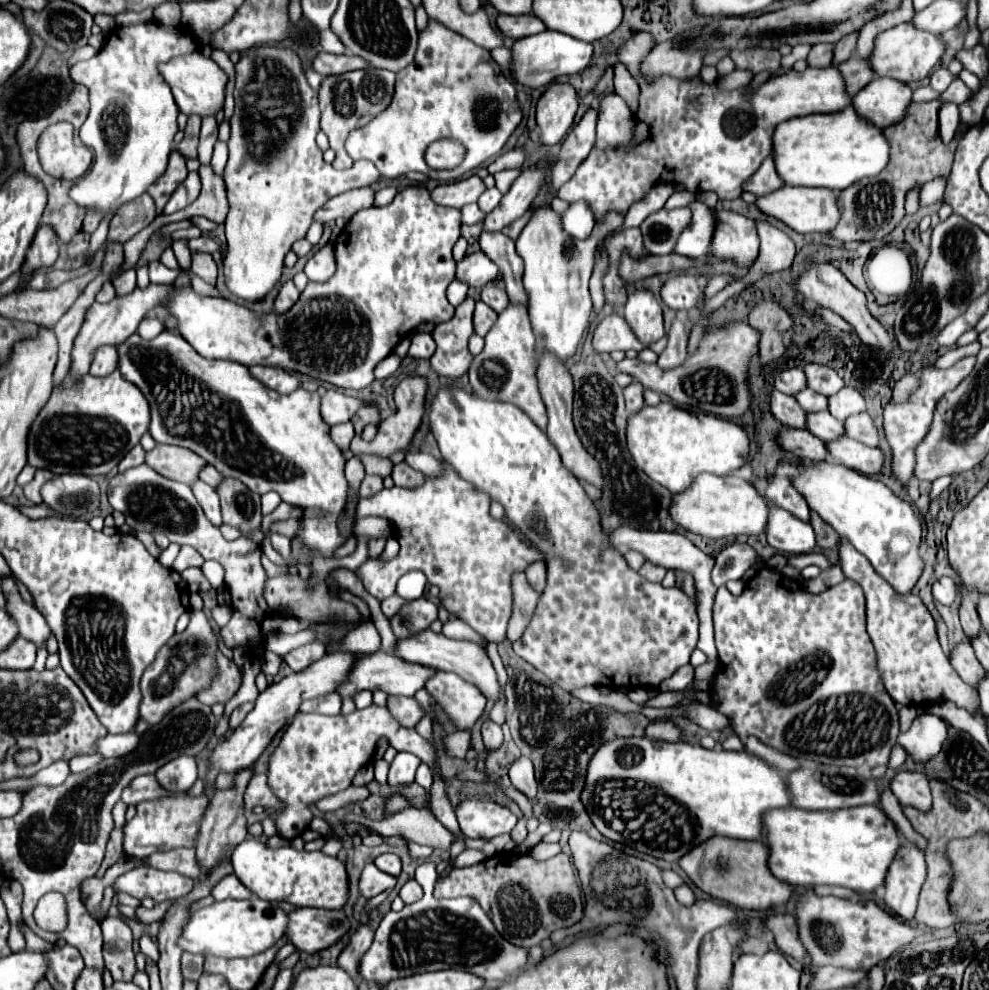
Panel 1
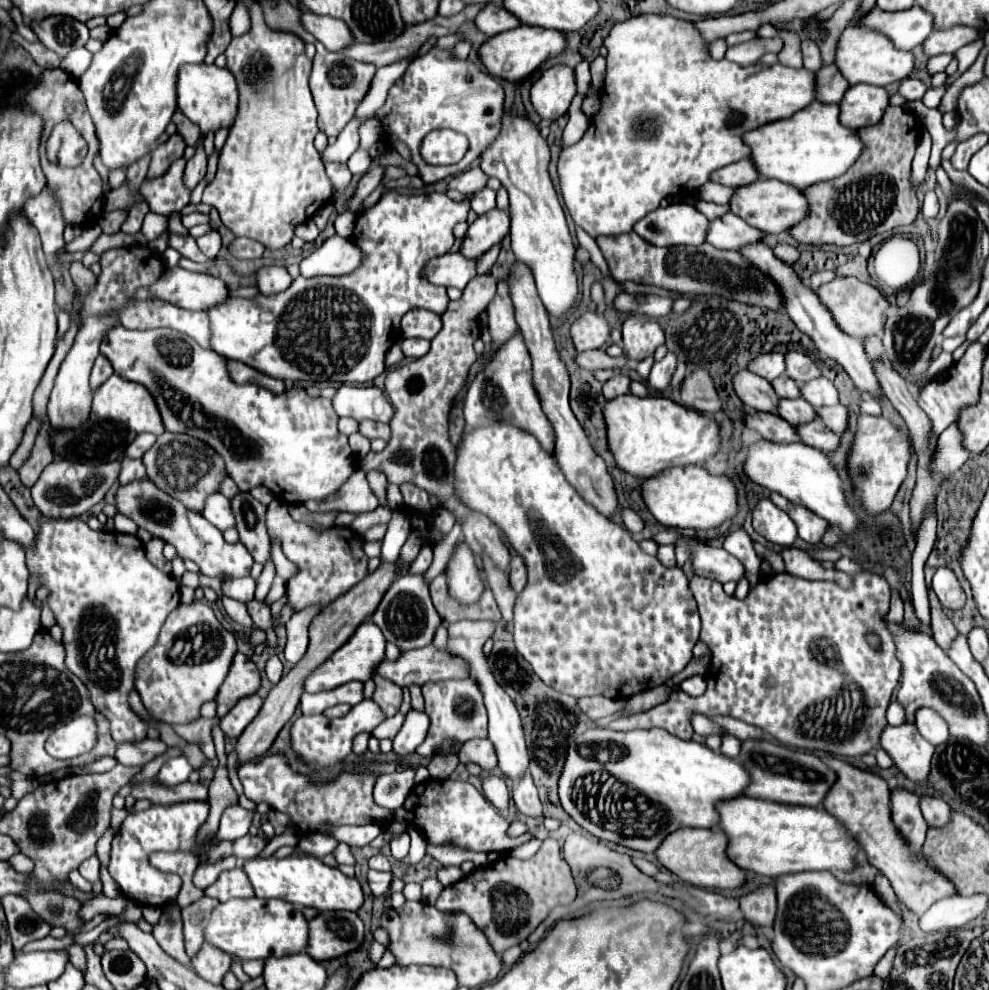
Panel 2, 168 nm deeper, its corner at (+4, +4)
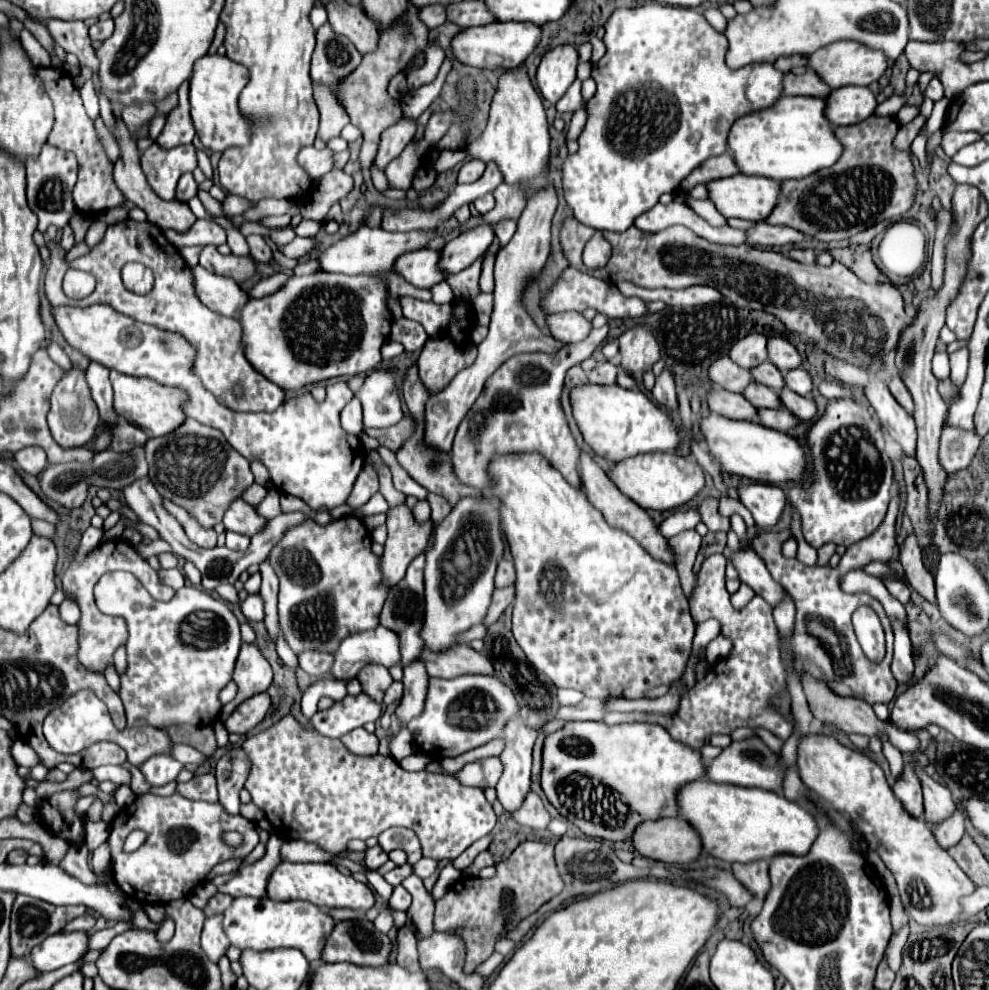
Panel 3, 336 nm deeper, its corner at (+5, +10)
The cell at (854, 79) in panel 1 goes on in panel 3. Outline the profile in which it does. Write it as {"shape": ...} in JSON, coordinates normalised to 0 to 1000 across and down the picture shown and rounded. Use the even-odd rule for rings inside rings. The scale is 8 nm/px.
{"shape":[[[815,70],[811,76],[801,76],[797,74],[793,80],[793,92],[795,96],[821,96],[821,98],[831,98],[835,100],[839,96],[839,88],[825,76],[823,70]]]}

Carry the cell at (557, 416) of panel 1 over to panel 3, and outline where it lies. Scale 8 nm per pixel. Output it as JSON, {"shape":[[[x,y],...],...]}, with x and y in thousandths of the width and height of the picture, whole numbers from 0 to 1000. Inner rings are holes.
{"shape":[[[586,456],[586,486],[588,486],[588,494],[595,502],[595,506],[611,520],[613,526],[617,526],[619,532],[625,532],[625,534],[631,534],[633,538],[637,538],[653,557],[657,557],[661,563],[665,563],[667,567],[675,569],[675,571],[681,571],[679,567],[679,559],[675,555],[675,544],[671,544],[667,538],[665,538],[665,532],[661,530],[661,526],[655,522],[655,518],[643,510],[639,504],[633,504],[631,498],[621,490],[621,486],[607,474],[607,470],[593,458],[593,456]]]}

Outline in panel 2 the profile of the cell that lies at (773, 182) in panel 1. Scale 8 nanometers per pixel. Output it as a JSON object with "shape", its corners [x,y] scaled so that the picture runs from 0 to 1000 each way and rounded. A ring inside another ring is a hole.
{"shape":[[[749,161],[747,165],[739,165],[735,169],[729,169],[727,173],[719,175],[719,183],[735,187],[735,189],[749,189],[757,187],[767,181],[767,175],[759,161]]]}

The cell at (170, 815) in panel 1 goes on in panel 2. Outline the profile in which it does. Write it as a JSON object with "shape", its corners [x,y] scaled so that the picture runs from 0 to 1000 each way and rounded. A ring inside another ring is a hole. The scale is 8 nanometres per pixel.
{"shape":[[[187,809],[187,811],[177,811],[177,813],[153,813],[147,819],[132,821],[120,839],[116,841],[116,847],[112,852],[112,870],[110,870],[110,882],[118,890],[120,898],[124,904],[132,910],[139,910],[143,914],[155,914],[155,916],[165,916],[173,910],[179,908],[183,900],[183,886],[177,882],[167,882],[157,878],[151,872],[151,864],[155,860],[189,860],[199,864],[201,874],[203,872],[217,872],[228,866],[240,866],[242,870],[250,870],[258,866],[266,856],[268,849],[260,843],[250,841],[248,845],[240,849],[223,849],[219,854],[215,852],[218,843],[213,843],[213,847],[199,847],[201,835],[209,829],[211,825],[211,811],[209,809]]]}

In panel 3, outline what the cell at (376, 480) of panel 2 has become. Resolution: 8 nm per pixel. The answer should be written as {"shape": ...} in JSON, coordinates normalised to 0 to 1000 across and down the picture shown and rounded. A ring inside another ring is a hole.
{"shape":[[[411,510],[394,512],[390,520],[392,544],[384,563],[384,577],[386,589],[398,593],[408,583],[415,567],[429,557],[437,536],[437,526],[423,528]]]}

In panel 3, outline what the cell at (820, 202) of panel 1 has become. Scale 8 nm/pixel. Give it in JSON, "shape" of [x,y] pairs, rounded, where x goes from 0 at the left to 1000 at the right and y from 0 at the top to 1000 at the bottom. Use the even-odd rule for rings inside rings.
{"shape":[[[742,177],[716,185],[718,201],[732,219],[775,223],[789,199],[789,185],[777,179]]]}

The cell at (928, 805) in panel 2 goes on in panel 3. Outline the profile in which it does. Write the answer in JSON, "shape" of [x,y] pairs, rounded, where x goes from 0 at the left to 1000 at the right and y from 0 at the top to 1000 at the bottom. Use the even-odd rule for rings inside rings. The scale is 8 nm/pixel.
{"shape":[[[969,817],[957,827],[957,829],[950,829],[948,833],[940,833],[946,849],[950,856],[959,858],[961,854],[967,854],[975,841],[975,825],[973,821],[969,821]]]}

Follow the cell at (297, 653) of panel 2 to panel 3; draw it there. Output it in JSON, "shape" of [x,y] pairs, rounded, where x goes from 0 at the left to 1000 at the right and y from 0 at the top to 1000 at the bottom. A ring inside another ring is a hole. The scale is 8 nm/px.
{"shape":[[[305,658],[305,660],[301,660],[303,674],[317,684],[328,684],[332,680],[336,668],[338,668],[338,664],[334,660],[328,660],[328,658]]]}

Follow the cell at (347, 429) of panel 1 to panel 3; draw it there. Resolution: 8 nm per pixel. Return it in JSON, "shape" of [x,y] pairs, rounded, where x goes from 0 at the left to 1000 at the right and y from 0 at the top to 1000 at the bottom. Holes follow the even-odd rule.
{"shape":[[[360,401],[346,413],[344,423],[346,423],[346,431],[352,437],[358,437],[358,439],[366,437],[366,411]]]}

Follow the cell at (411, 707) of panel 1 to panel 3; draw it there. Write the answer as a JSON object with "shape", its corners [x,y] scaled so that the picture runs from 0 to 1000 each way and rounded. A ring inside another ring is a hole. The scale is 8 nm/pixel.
{"shape":[[[370,672],[362,680],[362,688],[366,692],[366,698],[370,702],[374,702],[380,710],[386,710],[386,704],[390,700],[390,696],[396,692],[394,678],[386,672]]]}

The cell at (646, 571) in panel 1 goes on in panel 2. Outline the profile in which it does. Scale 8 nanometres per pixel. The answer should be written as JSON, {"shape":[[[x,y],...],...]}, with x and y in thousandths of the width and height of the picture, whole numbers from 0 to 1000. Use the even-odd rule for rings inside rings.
{"shape":[[[668,551],[664,563],[666,563],[666,567],[672,573],[683,573],[685,571],[685,567],[683,567],[683,553],[680,551]]]}

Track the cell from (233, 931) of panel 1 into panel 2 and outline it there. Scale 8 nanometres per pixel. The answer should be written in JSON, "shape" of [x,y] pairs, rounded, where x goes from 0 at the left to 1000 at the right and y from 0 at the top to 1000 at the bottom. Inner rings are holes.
{"shape":[[[234,908],[215,918],[207,936],[207,951],[244,971],[286,967],[304,963],[310,957],[312,930],[306,924],[306,916],[284,908]]]}

